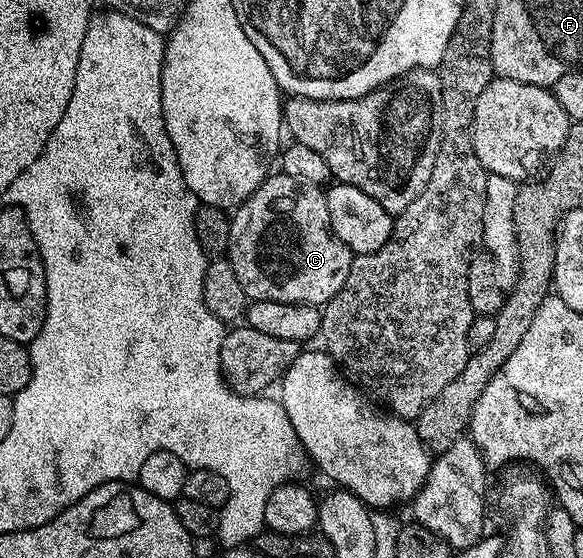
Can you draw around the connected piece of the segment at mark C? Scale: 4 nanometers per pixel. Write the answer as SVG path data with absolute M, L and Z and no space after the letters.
M271 173L244 203L234 208L225 258L231 263L248 300L325 305L337 294L341 285L345 285L353 256L333 233L326 194L308 183L293 181L293 177L288 175Z

